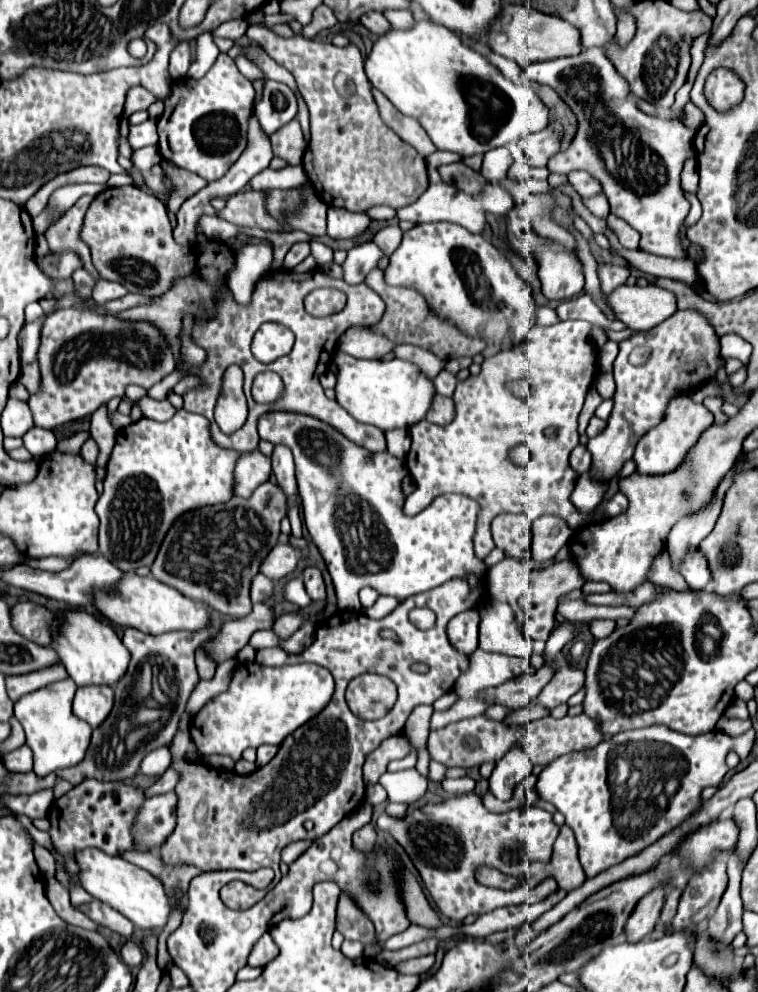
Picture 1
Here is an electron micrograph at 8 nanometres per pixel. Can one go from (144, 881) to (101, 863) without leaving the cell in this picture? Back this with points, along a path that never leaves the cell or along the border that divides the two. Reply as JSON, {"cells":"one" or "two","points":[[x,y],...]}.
{"cells":"one","points":[[123,873]]}

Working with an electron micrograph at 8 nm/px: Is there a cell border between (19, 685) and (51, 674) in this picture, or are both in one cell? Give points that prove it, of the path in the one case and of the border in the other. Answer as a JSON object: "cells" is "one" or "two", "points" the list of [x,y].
{"cells":"one","points":[[35,681]]}

